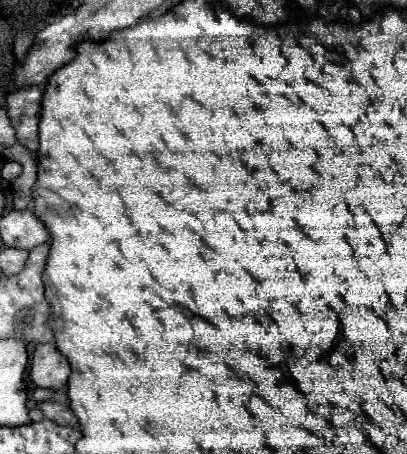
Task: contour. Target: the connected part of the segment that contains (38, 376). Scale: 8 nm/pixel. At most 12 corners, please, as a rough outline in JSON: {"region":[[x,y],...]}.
{"region":[[54,343],[36,345],[28,381],[64,389],[68,361]]}

